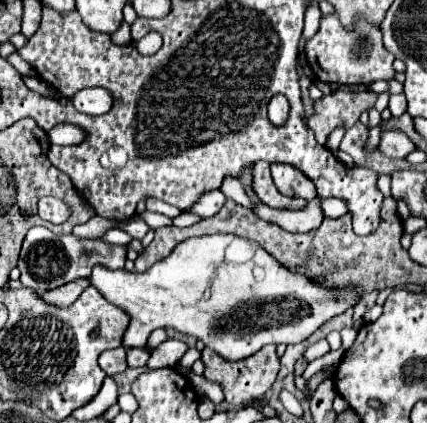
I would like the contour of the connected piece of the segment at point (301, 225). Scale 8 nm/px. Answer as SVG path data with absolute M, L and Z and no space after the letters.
M248 169L248 173L244 173L244 177L240 179L242 181L242 185L246 187L246 193L255 201L256 205L253 212L260 217L260 219L264 219L264 221L270 221L270 223L276 223L278 227L282 227L282 229L286 229L286 231L290 231L290 233L304 233L304 231L312 231L312 229L316 229L320 223L322 223L322 211L320 211L320 203L321 199L314 199L314 201L310 201L304 209L300 209L300 211L276 211L276 209L272 209L270 207L266 207L259 199L256 193L254 193L253 189L250 189L250 173L252 173L252 169Z

